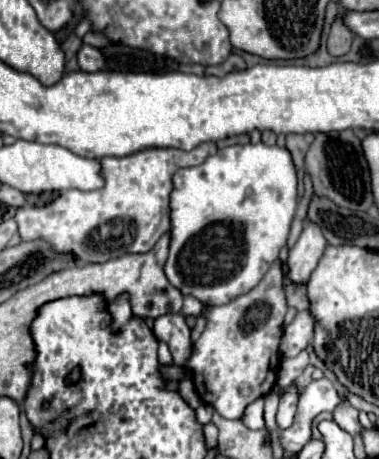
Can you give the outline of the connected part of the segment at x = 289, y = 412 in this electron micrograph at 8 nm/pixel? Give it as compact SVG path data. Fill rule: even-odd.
M290 385L290 387L282 389L280 407L278 407L278 413L276 413L276 423L278 423L280 429L286 429L286 427L292 425L294 415L296 415L296 403L298 403L298 397L300 397L298 387Z

